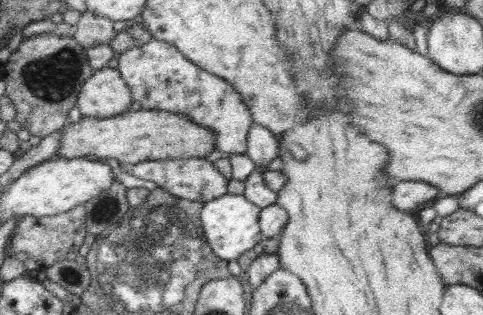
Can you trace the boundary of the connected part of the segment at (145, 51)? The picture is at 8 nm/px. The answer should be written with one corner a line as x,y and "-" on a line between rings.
153,39
133,49
117,54
117,70
127,83
133,101
139,101
143,108
168,111
189,116
193,122
207,126
215,132
215,149
225,153
243,154
247,151
247,134
251,129
253,118
248,106
243,103
241,95
221,77
207,73
194,62
189,61
174,45
166,41

